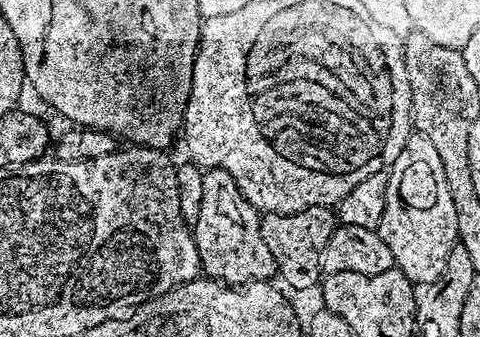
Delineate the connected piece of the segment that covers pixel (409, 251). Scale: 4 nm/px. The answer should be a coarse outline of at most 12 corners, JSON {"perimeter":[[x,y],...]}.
{"perimeter":[[415,131],[376,231],[411,284],[458,243],[444,162]]}

